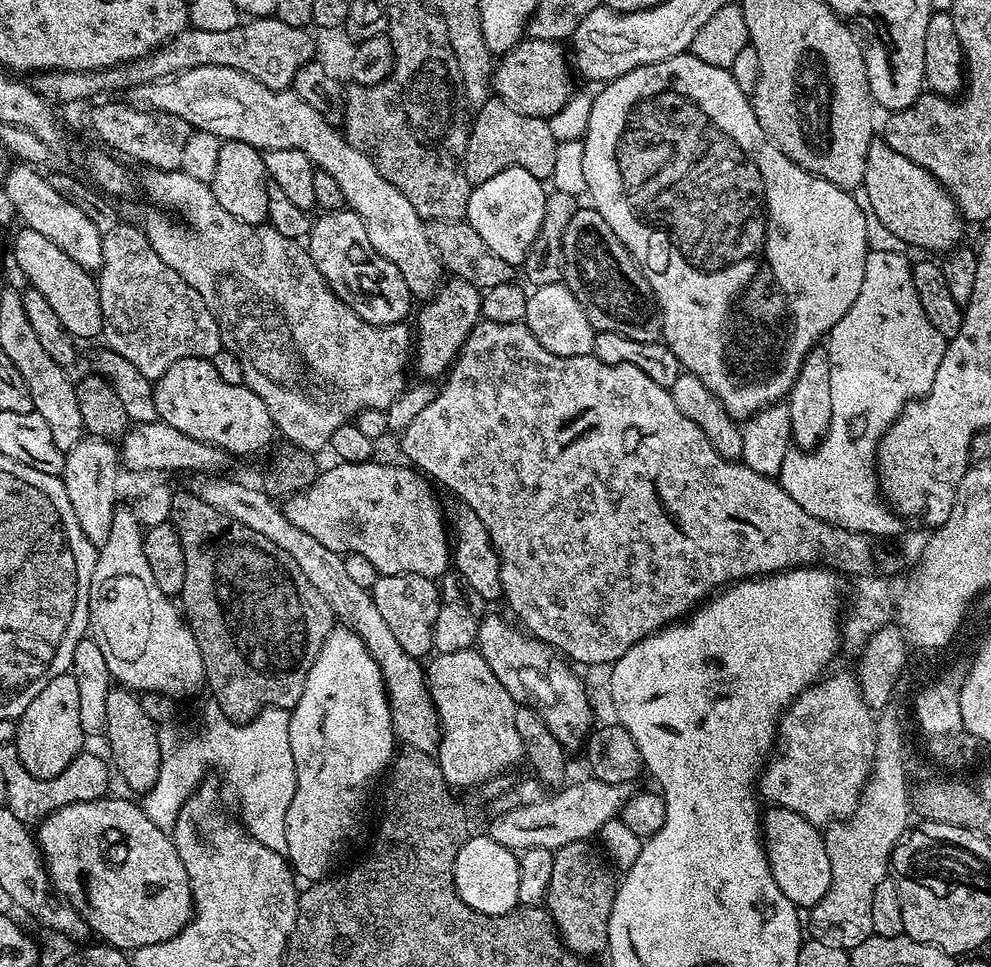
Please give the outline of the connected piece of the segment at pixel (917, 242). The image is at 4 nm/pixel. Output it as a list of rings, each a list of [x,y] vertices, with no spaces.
[[[873,138],[870,142],[870,150],[866,150],[866,174],[862,190],[870,198],[872,212],[878,214],[882,224],[886,226],[892,234],[898,234],[906,246],[912,244],[916,248],[925,248],[925,253],[936,254],[932,252],[942,252],[948,254],[961,243],[964,236],[965,221],[960,215],[958,206],[954,198],[918,162],[910,162],[903,154],[898,154],[898,150],[890,150],[890,146],[882,138]]]

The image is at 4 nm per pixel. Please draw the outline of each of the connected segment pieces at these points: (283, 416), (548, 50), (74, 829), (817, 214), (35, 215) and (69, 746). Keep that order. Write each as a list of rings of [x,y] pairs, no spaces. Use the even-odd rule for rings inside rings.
[[[153,168],[145,171],[145,173],[145,194],[158,207],[169,208],[170,211],[177,212],[184,219],[185,225],[171,224],[164,216],[148,216],[145,218],[144,224],[142,223],[144,237],[150,242],[150,246],[154,246],[154,254],[158,254],[158,258],[162,258],[162,262],[166,262],[166,266],[170,266],[170,270],[174,270],[174,274],[178,274],[187,284],[194,286],[194,290],[198,290],[202,302],[206,302],[210,314],[214,314],[214,318],[218,322],[221,345],[227,351],[233,352],[238,358],[238,362],[242,362],[244,384],[250,390],[254,390],[254,394],[258,394],[258,398],[262,398],[262,402],[266,402],[266,410],[270,410],[270,418],[275,431],[279,435],[280,432],[284,435],[281,437],[284,437],[291,444],[305,448],[307,452],[319,453],[319,448],[322,448],[322,450],[328,448],[328,439],[332,437],[334,430],[338,430],[338,426],[349,423],[360,412],[366,411],[367,408],[385,410],[398,398],[400,392],[405,390],[404,367],[407,364],[409,367],[410,353],[414,348],[414,336],[407,323],[381,326],[358,318],[358,314],[354,314],[354,310],[350,310],[350,306],[346,306],[332,293],[332,288],[326,283],[322,274],[318,272],[318,267],[311,260],[307,247],[301,241],[286,238],[286,234],[278,234],[278,230],[274,230],[271,224],[267,222],[247,224],[238,218],[234,218],[234,214],[230,214],[227,210],[222,210],[222,206],[218,206],[218,198],[214,198],[211,187],[205,181],[190,178],[190,174],[179,170],[164,172],[160,168]]]
[[[525,38],[516,44],[511,51],[497,61],[492,75],[493,91],[512,107],[531,117],[542,117],[548,119],[558,112],[566,104],[572,95],[570,89],[570,74],[566,64],[568,54],[564,52],[565,45],[561,41]]]
[[[101,798],[62,806],[38,825],[38,843],[52,879],[52,886],[73,908],[83,909],[84,880],[88,883],[89,929],[101,941],[121,950],[135,950],[154,942],[174,938],[189,924],[194,915],[192,887],[188,884],[186,866],[174,846],[171,835],[164,832],[139,808],[128,800]]]
[[[685,54],[666,58],[666,62],[638,66],[638,70],[630,70],[630,74],[607,81],[601,88],[604,89],[595,93],[592,102],[590,126],[582,137],[584,153],[580,156],[580,172],[592,199],[589,200],[591,207],[606,218],[606,226],[618,234],[628,253],[644,271],[662,318],[663,343],[674,350],[674,358],[678,358],[681,369],[693,372],[718,397],[732,419],[743,422],[755,412],[779,404],[787,397],[808,351],[817,347],[831,332],[838,318],[854,306],[854,298],[858,298],[858,290],[862,290],[862,274],[870,251],[866,218],[851,191],[807,172],[802,166],[790,162],[790,158],[774,146],[762,126],[758,126],[758,118],[754,118],[749,93],[738,90],[738,82],[734,82],[729,69],[710,66],[710,62],[702,62],[702,58]]]
[[[16,162],[9,167],[8,173],[2,178],[2,186],[14,202],[16,216],[22,221],[23,227],[30,230],[38,230],[45,238],[50,238],[56,246],[66,250],[74,262],[78,262],[83,268],[98,270],[102,266],[102,233],[90,218],[67,196],[58,194],[54,190],[51,179],[39,172],[39,167],[28,162]]]
[[[71,671],[50,678],[46,687],[34,697],[34,702],[15,721],[16,749],[22,766],[34,778],[49,780],[66,770],[80,752],[85,751],[86,737],[78,715],[78,682]]]

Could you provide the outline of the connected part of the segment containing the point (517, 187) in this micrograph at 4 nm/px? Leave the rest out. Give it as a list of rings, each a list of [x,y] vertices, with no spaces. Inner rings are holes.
[[[507,168],[473,187],[466,223],[482,237],[490,250],[494,250],[494,254],[498,254],[498,258],[520,266],[534,238],[538,238],[538,226],[542,226],[542,214],[546,214],[547,197],[545,181],[534,178],[530,170]]]

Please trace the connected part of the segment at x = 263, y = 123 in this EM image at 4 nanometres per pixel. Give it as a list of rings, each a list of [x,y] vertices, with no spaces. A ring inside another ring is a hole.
[[[198,66],[194,70],[180,72],[177,76],[169,76],[167,80],[155,80],[153,84],[139,84],[131,89],[131,99],[137,105],[150,108],[154,112],[166,112],[182,118],[192,129],[199,132],[209,132],[220,137],[221,141],[237,140],[246,142],[250,146],[264,152],[270,150],[302,150],[306,158],[319,171],[332,175],[338,181],[342,190],[345,205],[360,216],[365,224],[367,237],[374,246],[374,250],[383,258],[389,259],[394,266],[398,266],[399,273],[406,278],[406,286],[411,290],[413,297],[431,298],[436,295],[441,287],[440,272],[442,261],[436,255],[436,249],[426,238],[424,225],[426,221],[417,214],[414,206],[406,202],[406,194],[402,194],[374,166],[366,154],[362,154],[353,144],[348,143],[343,131],[337,125],[329,124],[314,110],[298,98],[298,94],[291,90],[275,92],[270,86],[262,86],[258,78],[250,78],[250,74],[242,74],[242,70],[230,70],[230,66]]]

